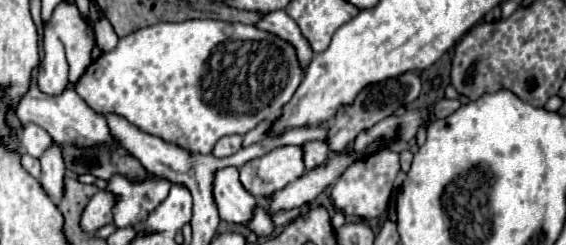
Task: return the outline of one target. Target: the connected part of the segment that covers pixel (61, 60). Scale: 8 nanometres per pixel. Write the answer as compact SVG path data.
M51 24L45 26L43 48L45 48L45 58L43 58L39 76L37 76L37 86L41 92L45 92L49 96L57 96L67 88L69 80L67 80L65 50L63 50L61 40L55 36Z

